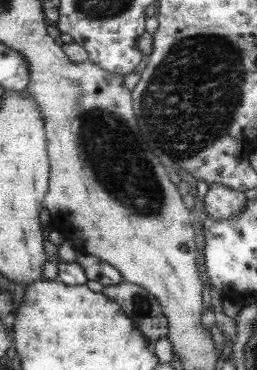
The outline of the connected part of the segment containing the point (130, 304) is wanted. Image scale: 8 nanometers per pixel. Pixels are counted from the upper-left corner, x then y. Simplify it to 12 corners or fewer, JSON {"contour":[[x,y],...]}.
{"contour":[[126,280],[103,293],[150,342],[171,324],[155,294]]}

